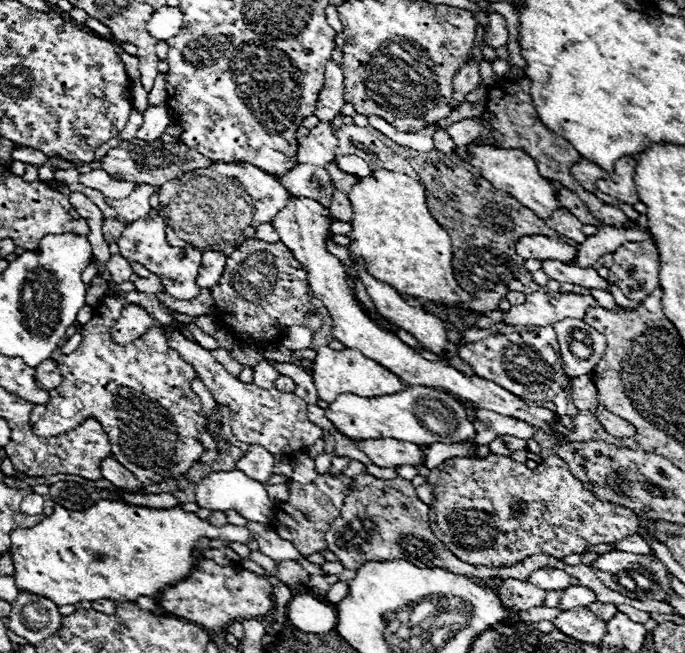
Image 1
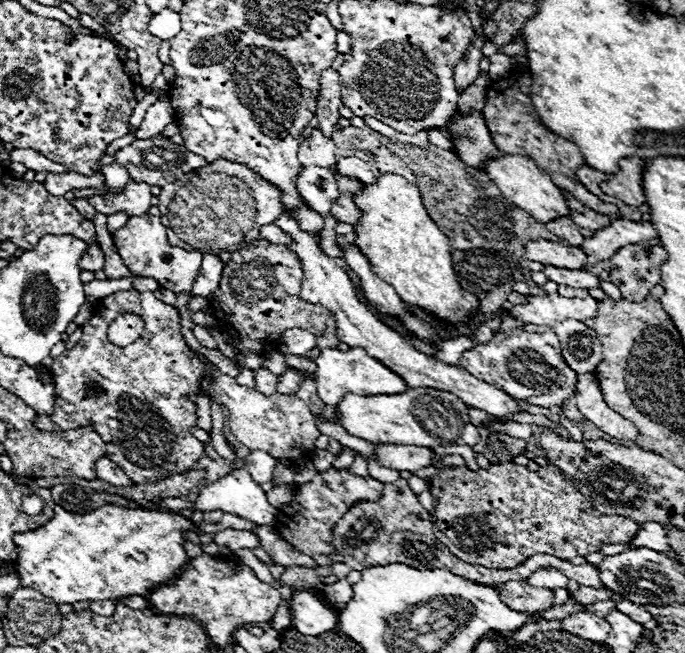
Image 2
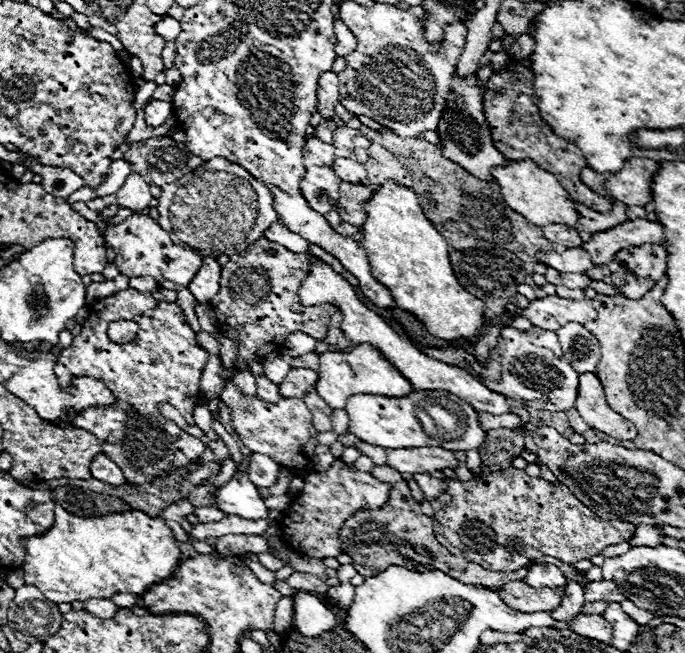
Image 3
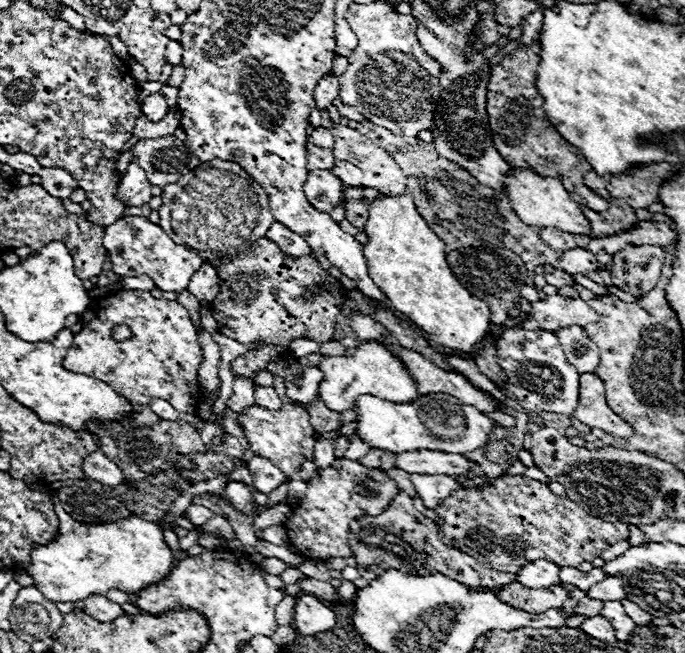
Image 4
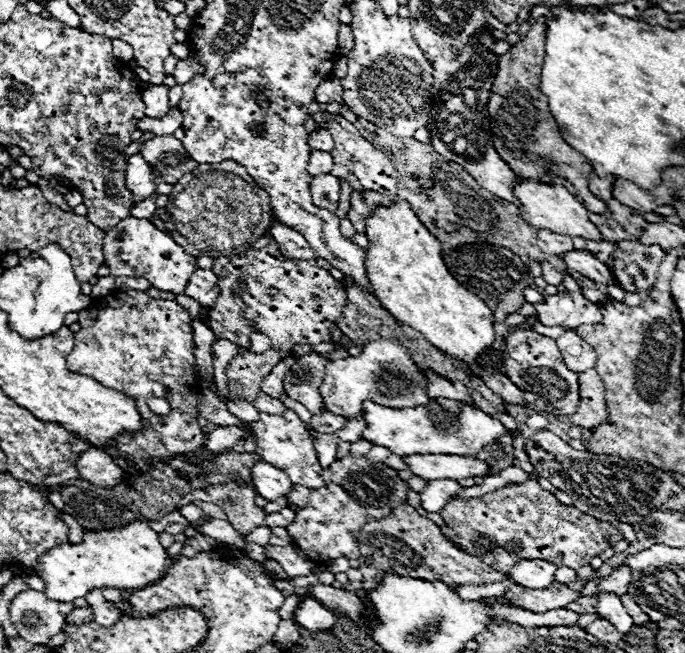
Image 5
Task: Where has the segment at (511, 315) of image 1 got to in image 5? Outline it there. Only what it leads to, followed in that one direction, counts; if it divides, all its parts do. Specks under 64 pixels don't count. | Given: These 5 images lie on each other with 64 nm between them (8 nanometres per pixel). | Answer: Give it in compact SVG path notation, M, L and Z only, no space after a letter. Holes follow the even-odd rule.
M558 292L542 304L534 304L536 318L544 326L578 328L582 324L600 324L602 314L596 304L588 302L580 292Z

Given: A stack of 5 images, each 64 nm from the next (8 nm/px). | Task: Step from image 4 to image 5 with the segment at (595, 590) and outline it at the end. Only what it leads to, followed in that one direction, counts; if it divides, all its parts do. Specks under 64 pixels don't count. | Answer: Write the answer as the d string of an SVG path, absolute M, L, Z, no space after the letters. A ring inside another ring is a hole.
M620 566L616 572L602 578L598 592L608 592L608 594L622 596L622 594L626 594L630 580L632 580L632 570L628 566Z

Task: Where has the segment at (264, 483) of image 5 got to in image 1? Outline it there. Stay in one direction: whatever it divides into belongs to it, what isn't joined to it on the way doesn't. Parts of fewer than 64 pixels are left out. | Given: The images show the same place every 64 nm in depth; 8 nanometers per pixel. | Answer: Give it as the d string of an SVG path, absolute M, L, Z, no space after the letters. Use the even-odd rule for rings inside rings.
M252 446L250 452L236 462L236 468L240 468L242 472L248 472L248 476L252 476L254 480L266 482L272 476L274 456L260 446Z

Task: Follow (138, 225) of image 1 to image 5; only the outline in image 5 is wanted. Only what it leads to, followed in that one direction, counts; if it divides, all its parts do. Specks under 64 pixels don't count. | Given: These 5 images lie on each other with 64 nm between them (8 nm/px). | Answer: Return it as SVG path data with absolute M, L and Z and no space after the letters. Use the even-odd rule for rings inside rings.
M129 216L117 226L108 230L104 236L104 264L110 268L110 276L144 276L154 288L164 292L182 294L184 286L194 272L194 258L182 250L170 236L166 236L162 230L158 230L148 219L138 219Z

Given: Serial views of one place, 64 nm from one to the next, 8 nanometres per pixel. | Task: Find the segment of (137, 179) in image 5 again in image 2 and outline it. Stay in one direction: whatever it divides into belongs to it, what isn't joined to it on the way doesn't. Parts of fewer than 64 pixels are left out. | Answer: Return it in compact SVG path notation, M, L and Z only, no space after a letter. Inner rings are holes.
M128 180L124 190L120 194L109 196L94 196L88 202L96 208L96 212L102 212L106 216L114 212L128 212L128 216L142 216L150 208L150 186L146 182Z

